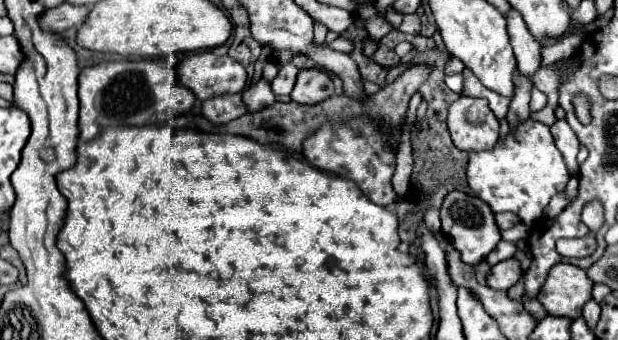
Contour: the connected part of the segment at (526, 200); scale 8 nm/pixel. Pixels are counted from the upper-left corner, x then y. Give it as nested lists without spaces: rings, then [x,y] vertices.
[[[527,119],[521,127],[501,137],[493,149],[469,152],[466,180],[473,193],[483,199],[493,213],[511,211],[519,215],[523,223],[533,225],[543,217],[543,209],[551,197],[565,191],[569,171],[563,155],[555,147],[549,127],[541,121]]]

